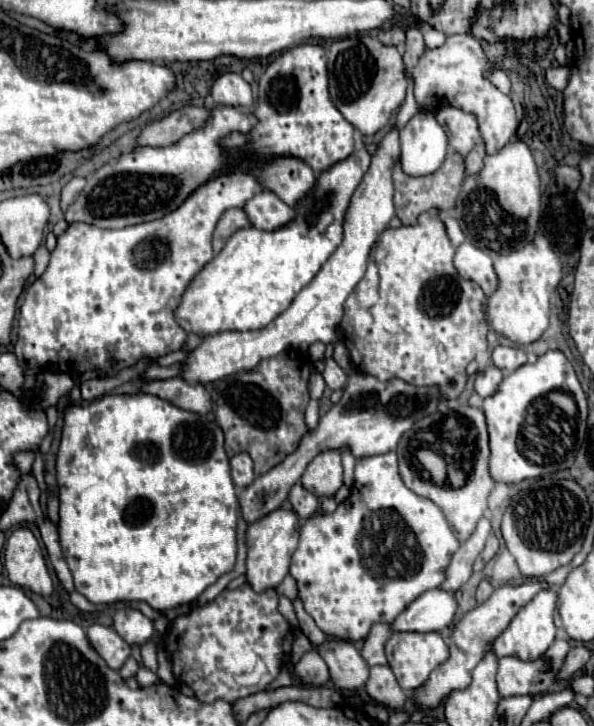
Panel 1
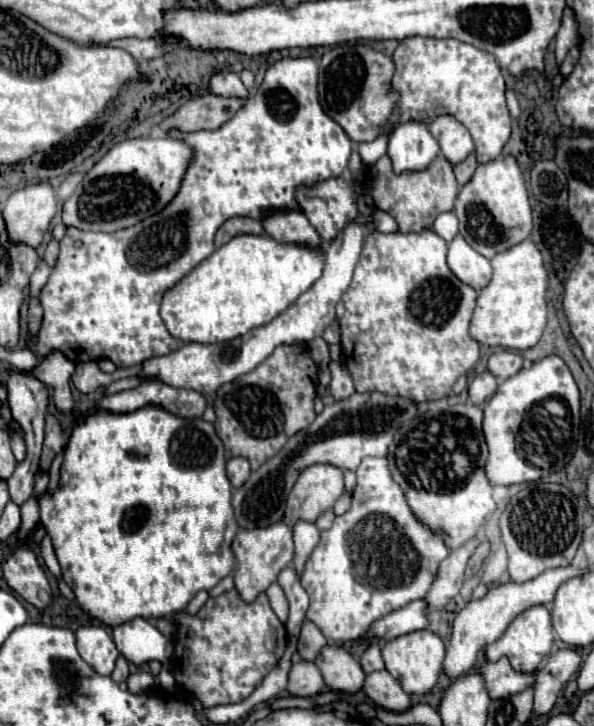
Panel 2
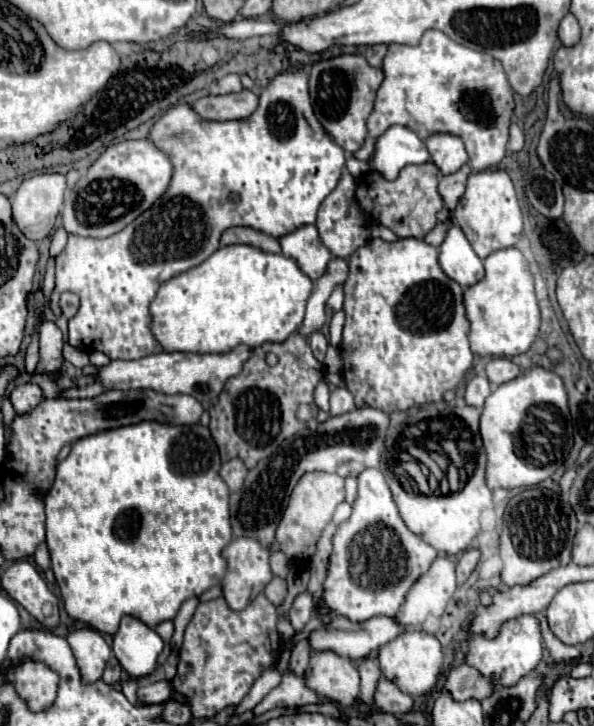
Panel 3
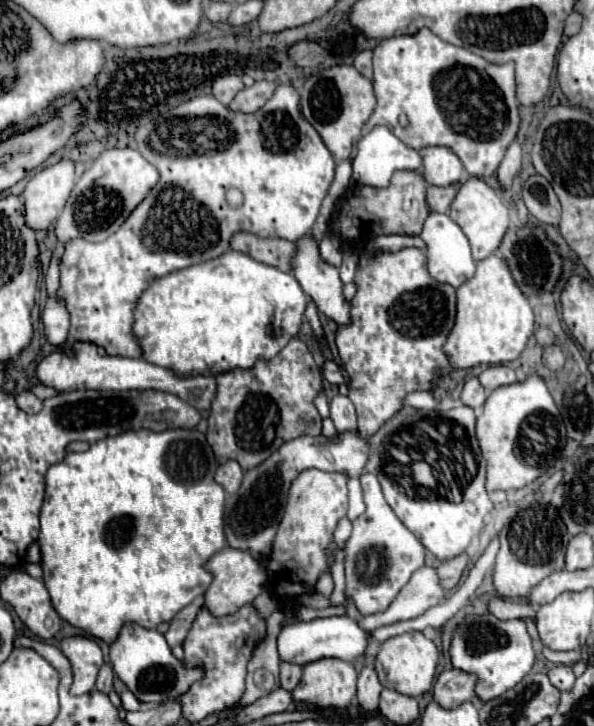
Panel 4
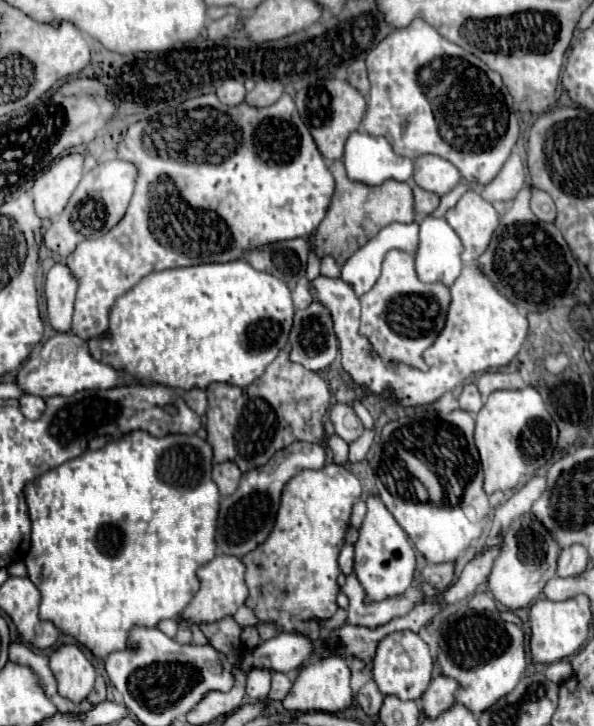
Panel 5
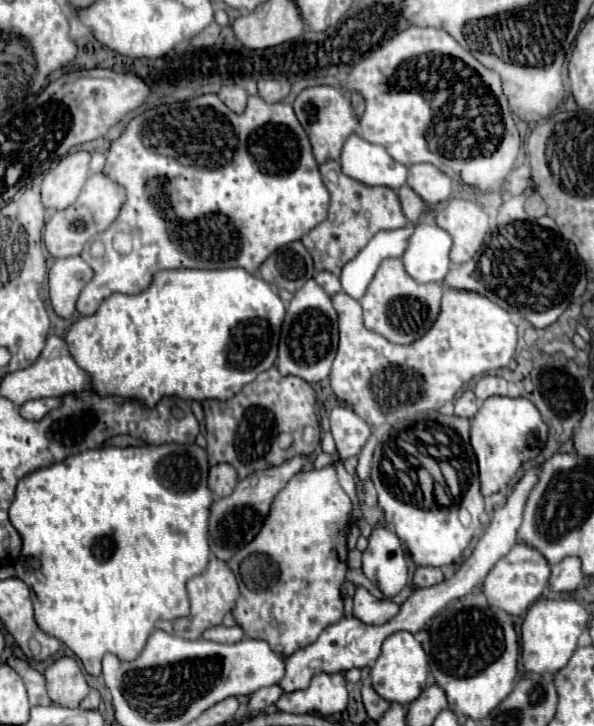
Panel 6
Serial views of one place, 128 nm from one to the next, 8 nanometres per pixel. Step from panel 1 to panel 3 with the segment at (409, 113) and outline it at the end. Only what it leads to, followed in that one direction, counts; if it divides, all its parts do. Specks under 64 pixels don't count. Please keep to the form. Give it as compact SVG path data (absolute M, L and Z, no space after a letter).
M348 156L348 158L346 158L346 168L348 168L348 172L350 172L352 176L360 176L360 174L364 172L362 168L368 168L368 162L362 162L362 160L354 158L354 156Z

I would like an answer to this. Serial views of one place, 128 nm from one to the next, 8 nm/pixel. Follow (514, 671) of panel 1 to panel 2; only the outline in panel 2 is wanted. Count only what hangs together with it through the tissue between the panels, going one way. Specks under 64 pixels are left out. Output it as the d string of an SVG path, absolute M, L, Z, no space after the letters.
M500 658L498 662L492 662L492 664L490 662L482 664L478 668L478 674L484 676L486 690L492 700L522 692L526 686L534 686L534 674L514 672L506 658Z

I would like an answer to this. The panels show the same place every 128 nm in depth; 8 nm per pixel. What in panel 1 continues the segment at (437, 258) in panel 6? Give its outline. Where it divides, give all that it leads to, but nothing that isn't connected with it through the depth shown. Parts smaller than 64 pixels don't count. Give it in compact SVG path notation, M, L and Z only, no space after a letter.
M462 242L456 248L454 266L464 280L476 282L484 290L486 296L496 290L498 280L496 280L494 268L492 268L492 258L486 252L482 252L480 248L472 246L470 242Z

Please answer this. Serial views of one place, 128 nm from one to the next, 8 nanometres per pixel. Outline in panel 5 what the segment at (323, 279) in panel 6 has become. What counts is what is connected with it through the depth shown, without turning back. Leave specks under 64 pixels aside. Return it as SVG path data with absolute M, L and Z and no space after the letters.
M324 258L320 262L320 274L326 278L338 278L340 276L340 266L332 258Z

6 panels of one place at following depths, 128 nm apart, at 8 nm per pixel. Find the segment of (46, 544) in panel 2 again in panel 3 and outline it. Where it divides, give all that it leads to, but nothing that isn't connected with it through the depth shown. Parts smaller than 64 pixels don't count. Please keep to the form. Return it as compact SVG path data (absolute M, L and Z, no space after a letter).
M44 542L36 548L36 552L34 552L34 562L36 562L36 566L42 568L42 570L46 570L46 568L50 566L50 554L48 554L48 548L46 548Z

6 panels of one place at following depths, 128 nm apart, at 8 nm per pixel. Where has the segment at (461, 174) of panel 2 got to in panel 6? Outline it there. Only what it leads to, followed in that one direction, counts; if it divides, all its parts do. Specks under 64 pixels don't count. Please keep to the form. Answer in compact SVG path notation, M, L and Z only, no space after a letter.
M408 186L400 188L398 196L400 196L400 204L402 204L402 212L404 212L406 220L408 222L416 222L418 216L422 214L422 210L424 210L424 202Z

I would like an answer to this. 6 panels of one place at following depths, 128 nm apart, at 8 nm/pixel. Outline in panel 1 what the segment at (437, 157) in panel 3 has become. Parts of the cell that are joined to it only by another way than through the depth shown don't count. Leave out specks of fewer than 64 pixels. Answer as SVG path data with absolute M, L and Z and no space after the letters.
M446 106L438 110L436 120L446 128L450 148L454 148L462 156L466 156L474 148L474 144L480 140L476 118L468 116L466 112L460 112L458 108Z

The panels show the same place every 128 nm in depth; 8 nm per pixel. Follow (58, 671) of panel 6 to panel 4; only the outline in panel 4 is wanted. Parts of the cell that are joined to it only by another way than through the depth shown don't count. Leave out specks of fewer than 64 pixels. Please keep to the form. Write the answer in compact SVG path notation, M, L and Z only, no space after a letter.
M72 636L72 638L64 638L60 642L60 650L70 660L72 674L74 674L70 694L90 692L96 684L98 670L104 664L100 646L92 638Z

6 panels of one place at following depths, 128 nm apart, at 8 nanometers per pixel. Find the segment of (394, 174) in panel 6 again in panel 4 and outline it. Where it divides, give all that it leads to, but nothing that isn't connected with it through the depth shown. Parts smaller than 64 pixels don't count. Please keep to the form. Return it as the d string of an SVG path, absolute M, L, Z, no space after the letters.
M376 126L366 136L362 136L356 142L356 152L352 158L352 184L360 186L372 186L372 188L386 188L392 174L398 170L418 170L420 168L420 156L416 150L406 148L388 128Z

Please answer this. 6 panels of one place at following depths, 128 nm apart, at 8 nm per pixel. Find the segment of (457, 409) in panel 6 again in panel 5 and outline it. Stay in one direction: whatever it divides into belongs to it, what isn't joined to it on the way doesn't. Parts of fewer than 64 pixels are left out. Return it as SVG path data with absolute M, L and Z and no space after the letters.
M466 384L460 394L460 408L470 414L476 414L486 404L486 400L488 400L488 396L482 398L482 394L478 392L478 388L474 384Z

